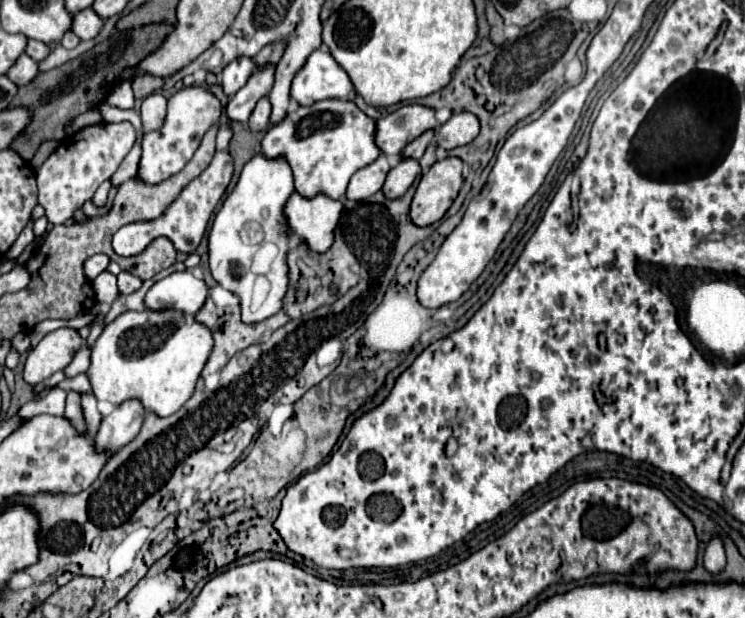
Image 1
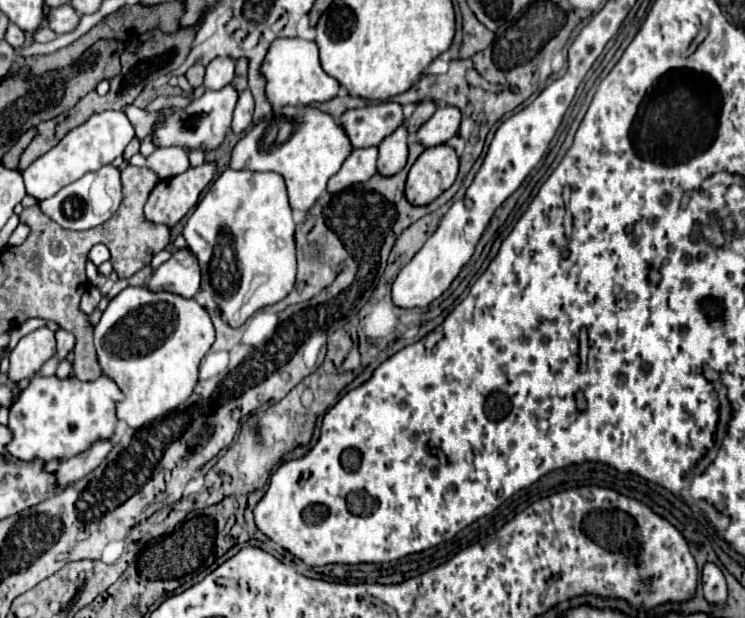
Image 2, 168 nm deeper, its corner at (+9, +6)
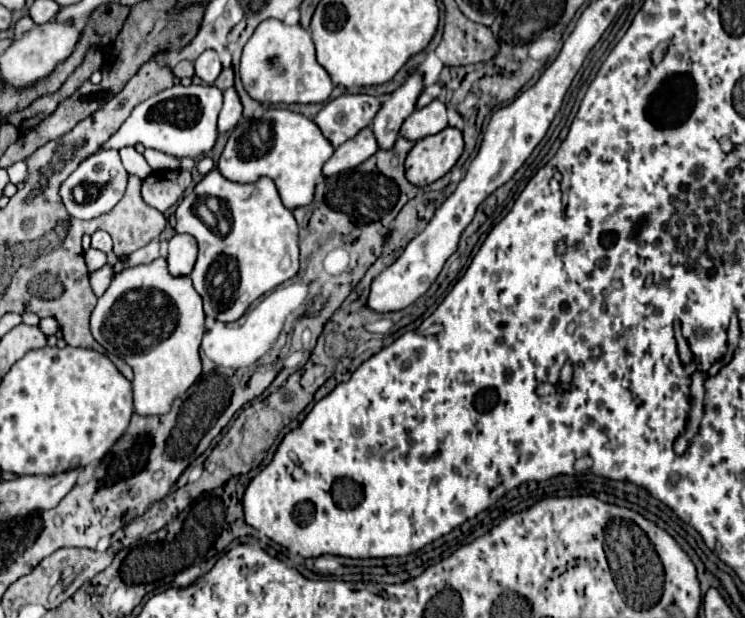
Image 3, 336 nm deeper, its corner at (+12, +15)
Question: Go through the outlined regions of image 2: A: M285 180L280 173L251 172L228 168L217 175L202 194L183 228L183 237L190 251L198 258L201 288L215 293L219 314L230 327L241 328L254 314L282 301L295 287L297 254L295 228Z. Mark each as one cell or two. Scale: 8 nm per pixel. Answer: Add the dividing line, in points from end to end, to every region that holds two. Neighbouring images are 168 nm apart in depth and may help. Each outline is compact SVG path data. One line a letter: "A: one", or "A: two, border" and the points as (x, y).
A: one

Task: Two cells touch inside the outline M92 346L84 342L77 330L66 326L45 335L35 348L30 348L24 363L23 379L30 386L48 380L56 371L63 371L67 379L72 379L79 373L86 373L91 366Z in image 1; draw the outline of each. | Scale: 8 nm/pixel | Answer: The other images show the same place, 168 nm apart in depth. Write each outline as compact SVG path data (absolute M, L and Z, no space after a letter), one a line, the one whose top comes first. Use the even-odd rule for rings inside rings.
M69 326L61 327L45 335L35 348L30 348L29 350L29 356L26 358L23 368L23 379L25 383L30 386L37 385L37 383L41 382L46 383L46 380L48 380L53 373L56 373L56 371L64 371L65 367L69 365L71 359L73 359L73 356L77 353L78 349L81 348L81 344L83 343L84 341L77 330Z
M88 342L81 344L81 348L78 349L69 365L63 371L67 379L72 379L77 374L86 373L89 370L89 366L91 366L91 350L92 346Z

